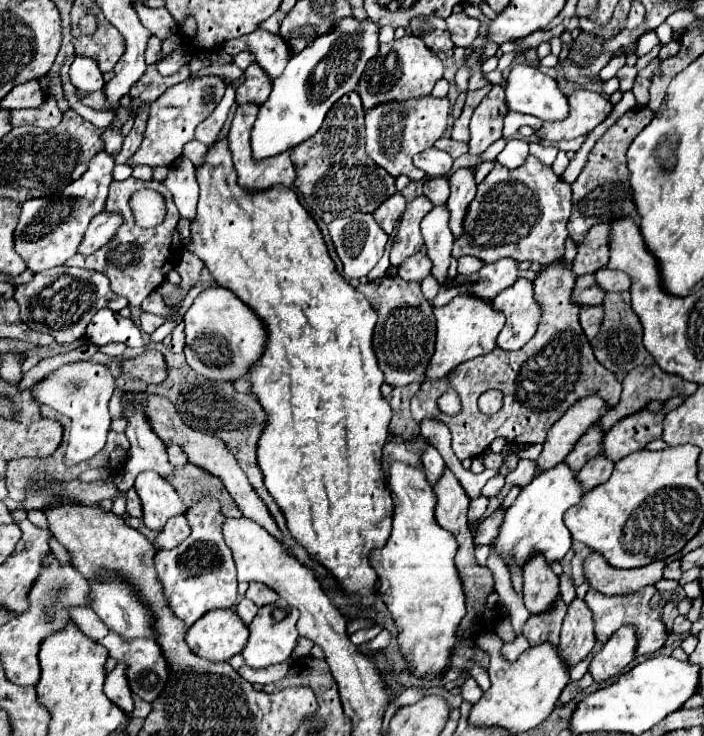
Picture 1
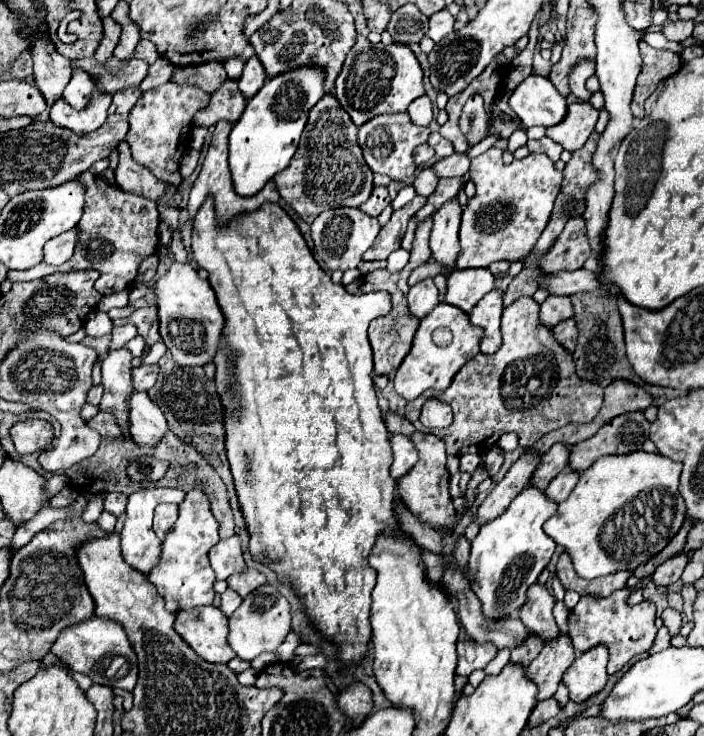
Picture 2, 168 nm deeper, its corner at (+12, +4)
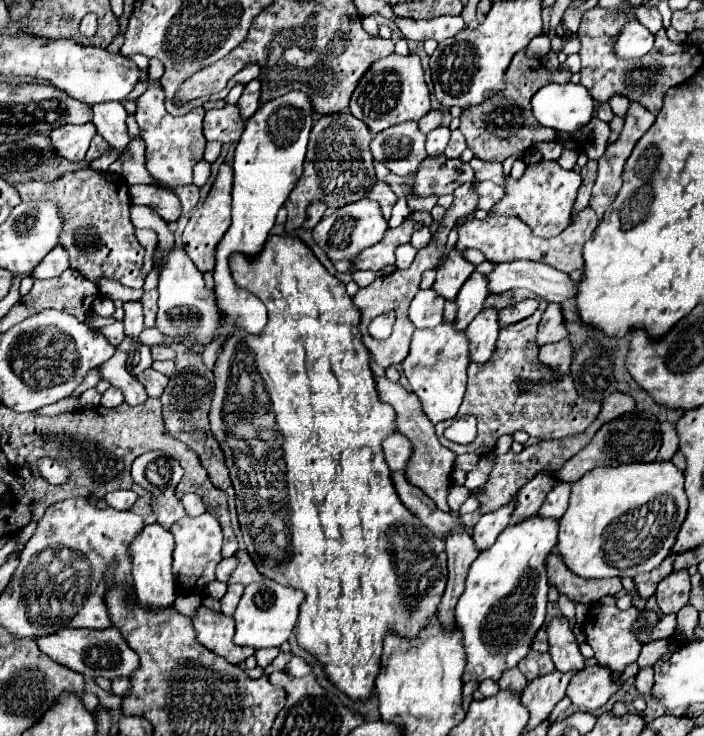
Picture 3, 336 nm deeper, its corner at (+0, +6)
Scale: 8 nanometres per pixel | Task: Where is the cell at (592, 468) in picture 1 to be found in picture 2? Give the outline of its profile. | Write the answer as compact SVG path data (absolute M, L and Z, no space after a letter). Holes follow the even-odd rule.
M568 471L568 473L556 475L556 479L546 489L546 497L552 499L554 503L562 503L570 495L570 491L574 489L576 479L578 479L576 471Z

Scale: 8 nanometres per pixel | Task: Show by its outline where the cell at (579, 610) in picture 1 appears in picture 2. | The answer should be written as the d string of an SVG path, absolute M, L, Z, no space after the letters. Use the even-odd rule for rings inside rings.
M560 635L556 641L544 645L542 653L532 661L532 665L526 667L526 677L538 687L536 701L550 699L556 693L564 671L574 659L574 647L568 635Z

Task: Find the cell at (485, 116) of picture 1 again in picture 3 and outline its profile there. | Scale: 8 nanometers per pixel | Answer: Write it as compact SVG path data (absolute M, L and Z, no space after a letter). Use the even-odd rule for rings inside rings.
M446 155L426 157L416 173L412 193L420 197L426 195L440 197L446 193L454 193L456 187L468 181L474 181L474 171L460 159L448 159Z

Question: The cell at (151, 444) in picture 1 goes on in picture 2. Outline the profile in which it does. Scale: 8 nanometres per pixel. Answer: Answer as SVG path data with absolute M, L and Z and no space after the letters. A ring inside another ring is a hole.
M122 347L114 349L102 361L102 387L104 397L100 409L112 409L124 433L128 433L128 393L132 393L132 353Z

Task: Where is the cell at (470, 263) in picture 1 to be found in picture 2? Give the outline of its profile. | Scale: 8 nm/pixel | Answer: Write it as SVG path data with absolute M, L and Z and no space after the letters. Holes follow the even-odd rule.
M425 263L416 268L408 279L408 285L411 287L429 277L434 278L437 274L444 273L442 266L438 263Z

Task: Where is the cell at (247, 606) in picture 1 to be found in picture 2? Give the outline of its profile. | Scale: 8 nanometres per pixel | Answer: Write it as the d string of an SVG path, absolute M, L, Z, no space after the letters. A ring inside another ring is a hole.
M226 589L226 591L220 595L220 611L222 611L226 617L230 617L230 615L236 611L236 607L240 605L240 601L242 601L242 597L240 597L236 591Z

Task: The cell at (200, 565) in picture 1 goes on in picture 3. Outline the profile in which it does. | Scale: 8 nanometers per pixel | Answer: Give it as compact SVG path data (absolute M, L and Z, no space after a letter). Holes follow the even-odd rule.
M204 513L198 517L184 517L176 521L170 529L170 533L176 539L176 549L174 549L174 579L178 593L198 593L206 595L206 587L216 581L216 565L222 559L222 545L224 545L224 535L220 523L214 519L212 513Z

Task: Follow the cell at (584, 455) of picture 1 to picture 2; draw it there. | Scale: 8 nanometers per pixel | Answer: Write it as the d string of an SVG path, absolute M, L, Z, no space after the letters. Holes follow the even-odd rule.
M554 445L548 453L544 453L544 457L540 457L540 463L534 469L534 475L530 479L530 485L534 485L536 489L544 491L548 487L548 483L566 469L568 465L568 453L570 449L566 445Z

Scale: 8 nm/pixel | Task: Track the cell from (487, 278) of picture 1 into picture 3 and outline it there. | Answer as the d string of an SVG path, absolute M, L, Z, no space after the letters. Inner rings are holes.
M474 271L472 277L462 285L456 303L458 303L458 315L456 315L456 327L466 329L470 321L482 311L484 299L490 295L488 291L488 277L484 273Z

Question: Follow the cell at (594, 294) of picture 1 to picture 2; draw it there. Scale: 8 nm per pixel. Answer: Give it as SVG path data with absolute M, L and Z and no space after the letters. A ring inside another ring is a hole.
M548 297L540 305L540 323L544 327L556 327L560 321L572 317L570 297Z

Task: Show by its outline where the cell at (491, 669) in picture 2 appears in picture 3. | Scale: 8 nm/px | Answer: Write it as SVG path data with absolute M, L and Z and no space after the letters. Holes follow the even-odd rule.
M512 667L502 673L502 677L498 679L498 685L500 685L500 689L506 689L512 685L516 689L516 693L522 693L526 687L526 677L520 673L518 667Z

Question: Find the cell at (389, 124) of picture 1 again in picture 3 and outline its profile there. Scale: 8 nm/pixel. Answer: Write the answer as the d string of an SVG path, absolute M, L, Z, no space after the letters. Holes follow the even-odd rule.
M396 123L388 131L380 131L372 139L374 161L386 165L396 175L412 175L426 159L426 135L420 131L418 123Z

